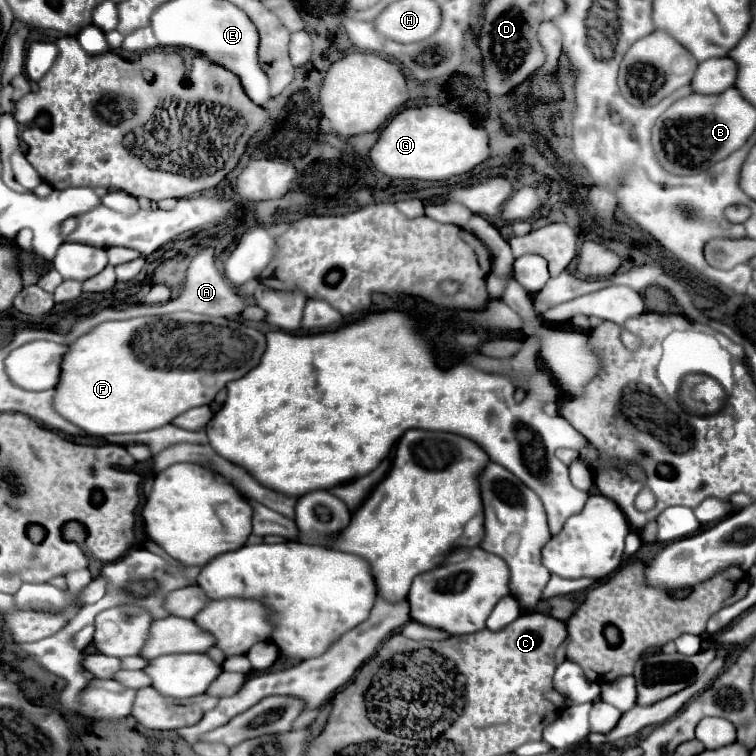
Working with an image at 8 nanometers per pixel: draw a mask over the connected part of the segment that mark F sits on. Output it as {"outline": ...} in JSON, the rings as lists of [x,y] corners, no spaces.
{"outline":[[[171,313],[165,317],[105,321],[73,341],[69,351],[61,357],[61,379],[55,387],[53,409],[91,437],[157,429],[171,423],[187,409],[211,403],[221,387],[251,371],[259,363],[263,351],[265,335],[261,331],[223,317]]]}

